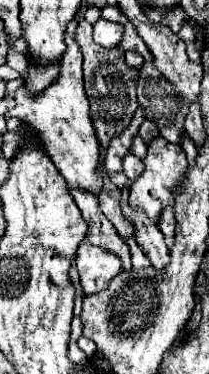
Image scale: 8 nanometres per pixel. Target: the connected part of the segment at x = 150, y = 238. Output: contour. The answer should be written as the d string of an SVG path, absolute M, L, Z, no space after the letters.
M122 187L120 191L122 191L120 207L122 207L124 217L134 227L138 247L152 261L152 265L156 265L156 269L164 269L164 265L168 265L168 261L170 261L170 257L168 257L170 251L168 251L166 243L164 243L164 235L160 233L156 223L148 219L144 209L134 209L134 207L128 205L128 187Z

